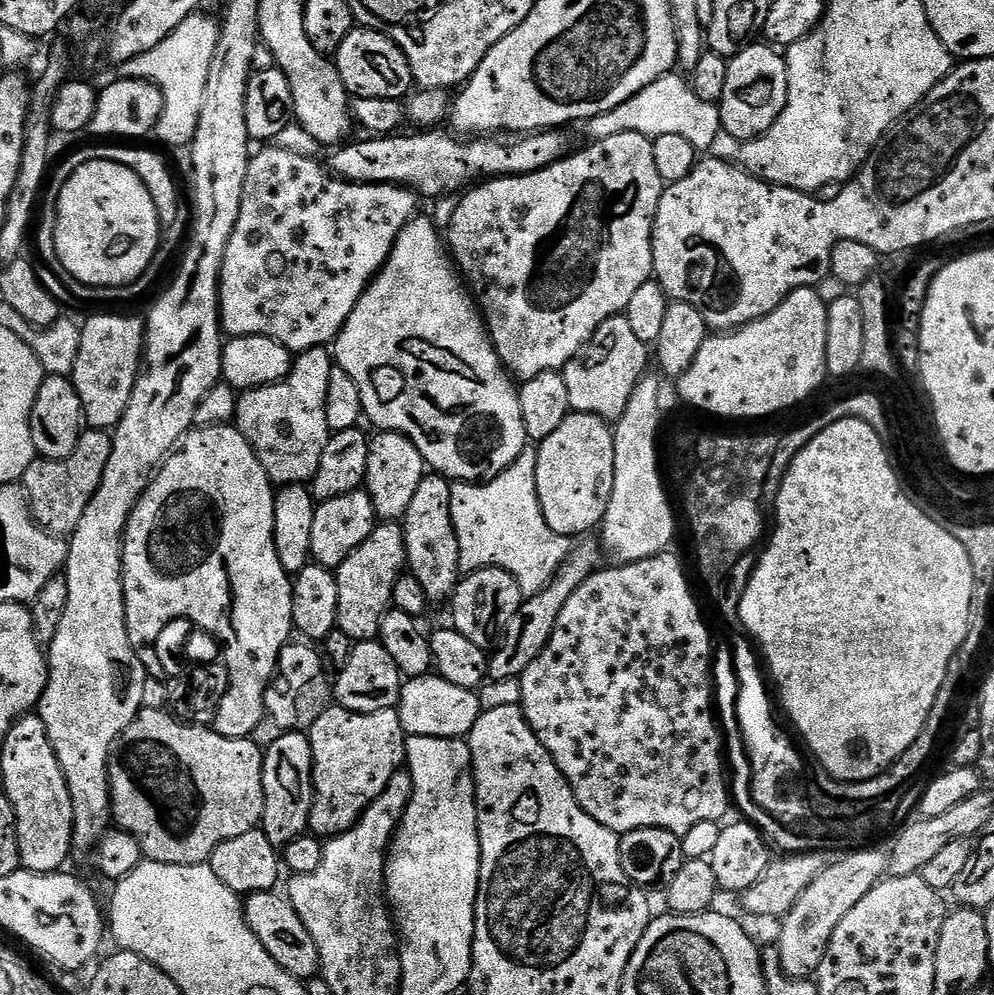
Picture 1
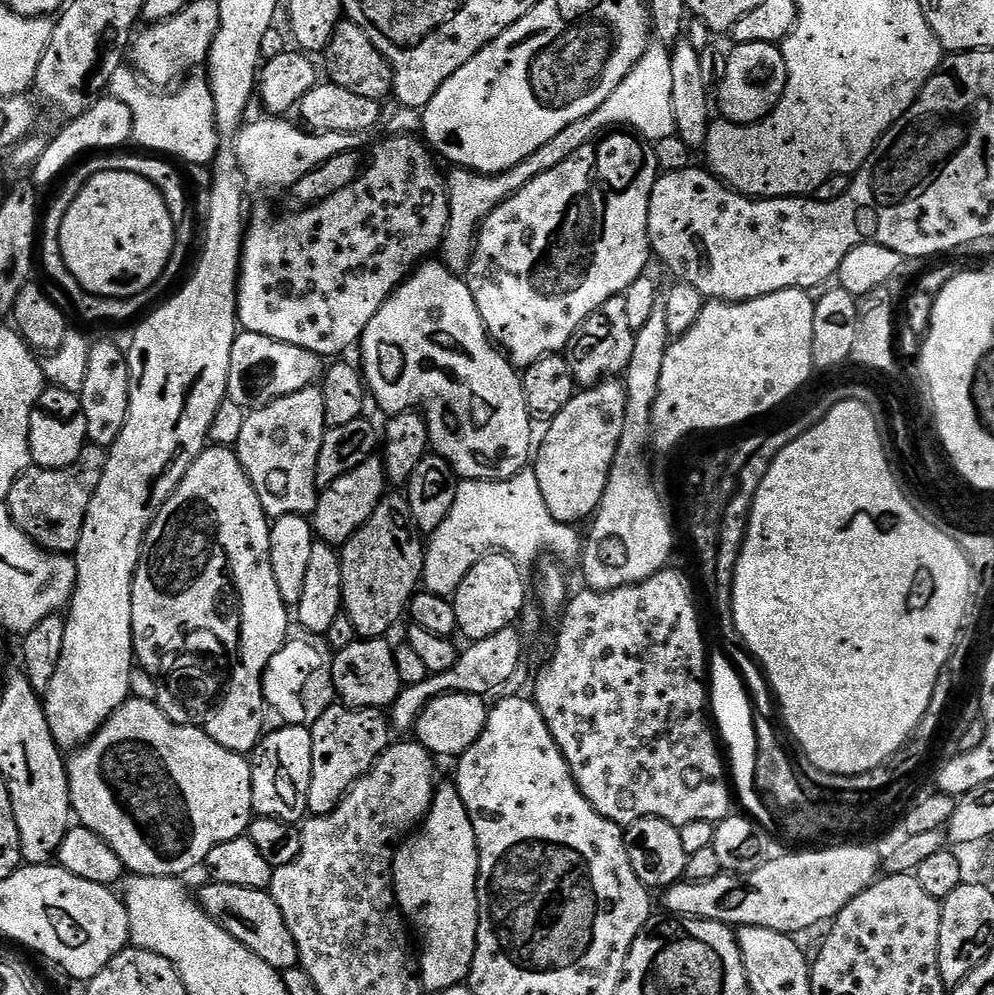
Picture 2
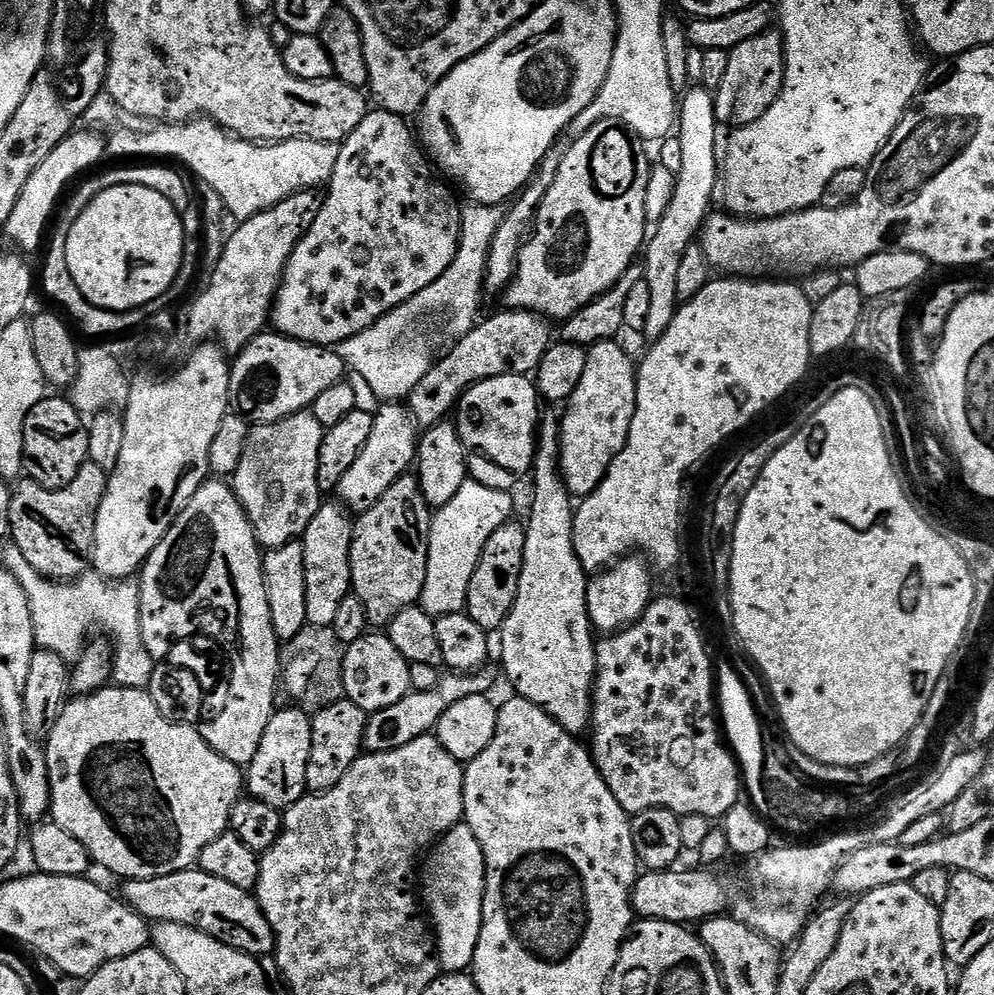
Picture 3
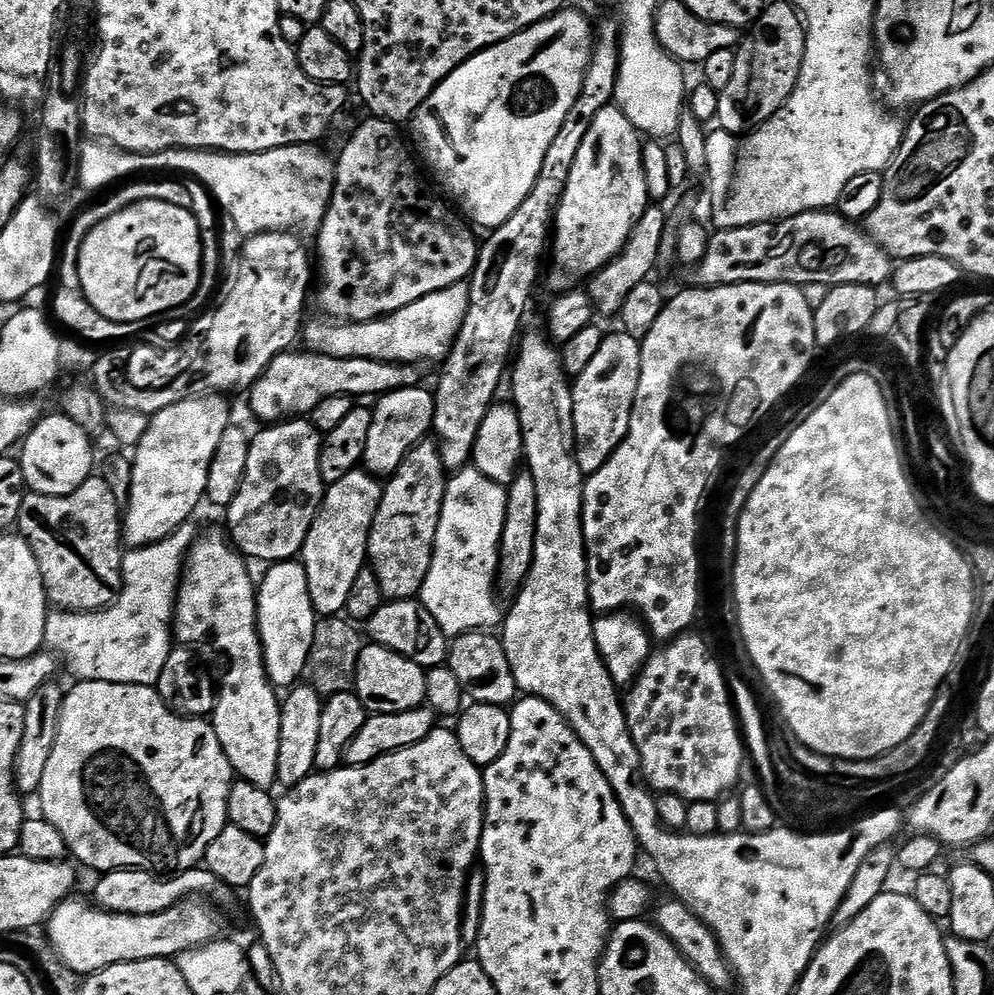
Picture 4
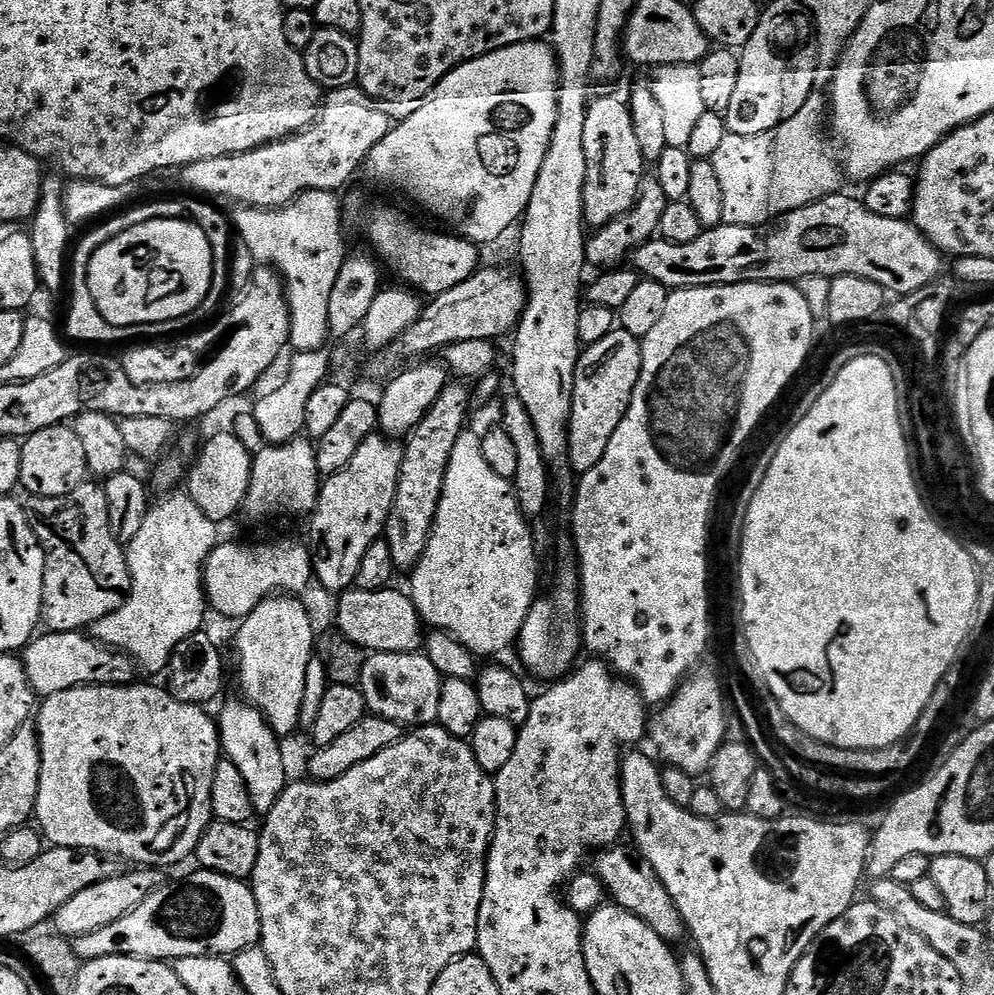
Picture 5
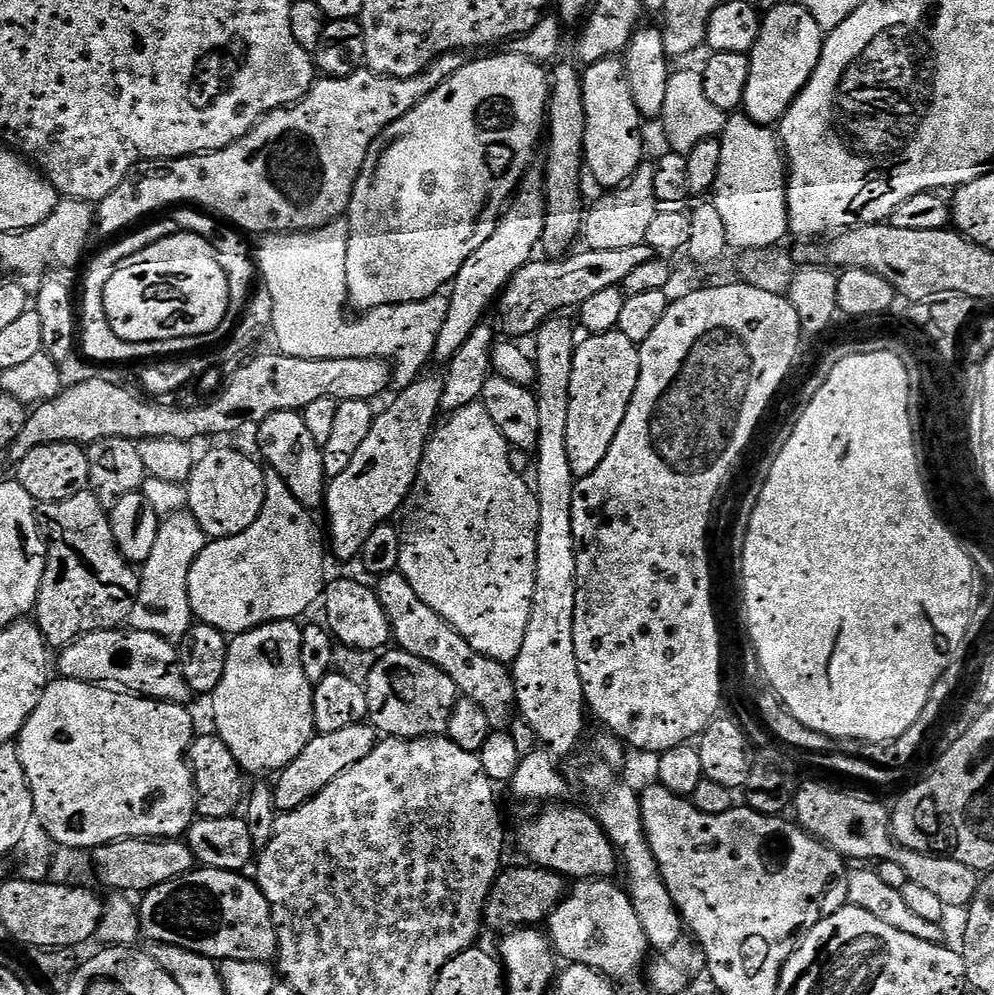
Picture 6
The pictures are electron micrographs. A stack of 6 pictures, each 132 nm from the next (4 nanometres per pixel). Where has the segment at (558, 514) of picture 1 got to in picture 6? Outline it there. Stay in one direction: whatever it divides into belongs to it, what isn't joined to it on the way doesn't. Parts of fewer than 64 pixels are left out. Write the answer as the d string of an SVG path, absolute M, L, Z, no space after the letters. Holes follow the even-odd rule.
M620 331L607 332L601 336L589 335L584 339L581 339L576 345L574 366L570 374L570 418L566 418L566 454L570 454L570 470L578 478L594 474L594 470L602 466L602 460L606 458L626 418L626 410L638 386L638 374L640 373L640 349Z

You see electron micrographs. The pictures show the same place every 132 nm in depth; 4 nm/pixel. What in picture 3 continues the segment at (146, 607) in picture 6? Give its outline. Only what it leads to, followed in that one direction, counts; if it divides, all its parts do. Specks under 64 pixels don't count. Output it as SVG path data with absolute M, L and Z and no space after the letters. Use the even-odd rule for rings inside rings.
M8 546L5 550L2 564L14 574L14 578L18 578L22 590L26 590L39 647L54 650L54 654L62 659L75 662L81 659L89 643L88 631L95 624L101 624L108 628L107 635L114 649L112 680L121 688L147 689L154 661L146 650L146 642L142 642L140 633L139 583L131 579L121 580L119 583L109 582L99 574L85 574L75 582L48 580L38 574L38 570L34 570L34 566L26 562L26 558L22 558L22 550L15 546Z

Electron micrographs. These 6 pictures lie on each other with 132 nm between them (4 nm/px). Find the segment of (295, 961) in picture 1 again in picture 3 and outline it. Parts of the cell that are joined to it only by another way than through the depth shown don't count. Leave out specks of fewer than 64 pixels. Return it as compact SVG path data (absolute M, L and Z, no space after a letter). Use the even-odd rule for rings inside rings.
M189 870L162 878L130 880L123 887L122 896L128 907L149 922L193 928L248 956L265 958L275 953L276 935L255 895L222 882L222 878L214 878L214 874Z

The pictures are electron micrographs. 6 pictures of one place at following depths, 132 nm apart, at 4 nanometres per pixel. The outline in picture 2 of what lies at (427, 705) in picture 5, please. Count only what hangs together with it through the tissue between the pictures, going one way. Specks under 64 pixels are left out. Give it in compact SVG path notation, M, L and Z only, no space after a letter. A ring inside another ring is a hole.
M357 638L350 646L346 646L346 650L333 655L332 669L334 670L336 695L345 705L353 708L379 708L384 710L396 701L402 685L400 683L400 671L396 665L396 653L393 645L388 645L388 642L384 638L374 640Z

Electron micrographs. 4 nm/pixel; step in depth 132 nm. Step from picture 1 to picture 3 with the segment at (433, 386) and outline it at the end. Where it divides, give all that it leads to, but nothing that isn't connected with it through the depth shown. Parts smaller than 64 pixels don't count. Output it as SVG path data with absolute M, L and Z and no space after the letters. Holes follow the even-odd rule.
M528 376L486 378L464 391L454 412L454 423L468 452L471 479L494 490L512 492L515 484L531 473L536 463L539 403L536 385Z

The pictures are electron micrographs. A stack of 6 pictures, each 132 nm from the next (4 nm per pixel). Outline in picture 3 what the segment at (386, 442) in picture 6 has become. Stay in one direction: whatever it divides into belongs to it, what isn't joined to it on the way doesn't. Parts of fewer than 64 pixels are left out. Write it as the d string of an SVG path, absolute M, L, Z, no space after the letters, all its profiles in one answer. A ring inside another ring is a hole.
M321 503L318 514L306 526L302 537L306 554L306 612L314 628L331 628L342 602L352 592L350 552L354 520L339 503Z

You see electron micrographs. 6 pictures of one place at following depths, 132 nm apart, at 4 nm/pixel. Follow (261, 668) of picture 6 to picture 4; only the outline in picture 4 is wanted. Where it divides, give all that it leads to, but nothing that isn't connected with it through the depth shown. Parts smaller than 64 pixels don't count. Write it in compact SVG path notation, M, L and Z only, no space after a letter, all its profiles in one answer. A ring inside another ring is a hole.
M299 559L282 560L279 564L271 565L264 577L259 577L256 590L256 625L264 651L266 674L273 688L287 690L297 683L307 673L310 650L314 646L316 633L316 607L310 598L310 582L306 578L306 570Z

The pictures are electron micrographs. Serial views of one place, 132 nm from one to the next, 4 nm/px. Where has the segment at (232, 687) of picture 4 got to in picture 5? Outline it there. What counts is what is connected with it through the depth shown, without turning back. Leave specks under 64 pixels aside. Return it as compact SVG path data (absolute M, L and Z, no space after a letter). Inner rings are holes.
M243 699L232 700L218 715L218 727L220 730L220 746L223 755L234 766L238 766L238 771L242 773L242 778L246 781L246 790L250 790L252 807L257 813L267 814L278 802L278 798L290 783L288 772L284 769L284 752L280 749L281 741L278 739L272 727L269 726L267 718L251 704Z

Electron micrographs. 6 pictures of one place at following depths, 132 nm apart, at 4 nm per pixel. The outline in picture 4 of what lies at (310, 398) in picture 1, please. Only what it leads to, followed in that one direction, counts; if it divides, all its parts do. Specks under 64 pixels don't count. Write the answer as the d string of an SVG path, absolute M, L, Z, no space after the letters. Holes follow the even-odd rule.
M289 418L283 422L273 423L271 426L264 426L256 437L250 440L250 458L246 458L246 474L242 478L242 486L238 490L238 494L234 498L234 502L229 504L226 509L228 515L228 528L231 543L241 556L252 560L265 560L265 565L271 566L279 564L282 560L297 559L304 551L304 543L306 542L306 534L310 534L310 526L314 526L314 518L320 509L320 503L324 501L326 485L322 474L320 473L320 446L322 443L322 433L312 425L311 419L308 418Z

